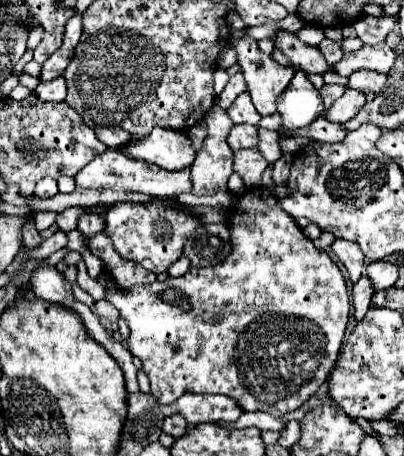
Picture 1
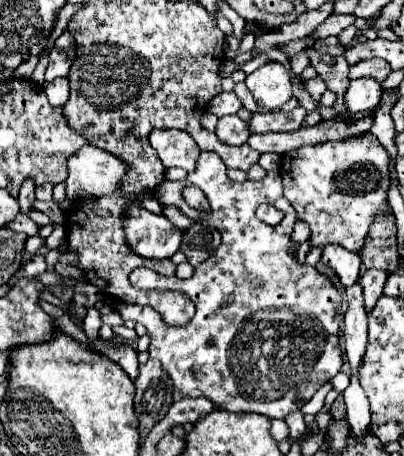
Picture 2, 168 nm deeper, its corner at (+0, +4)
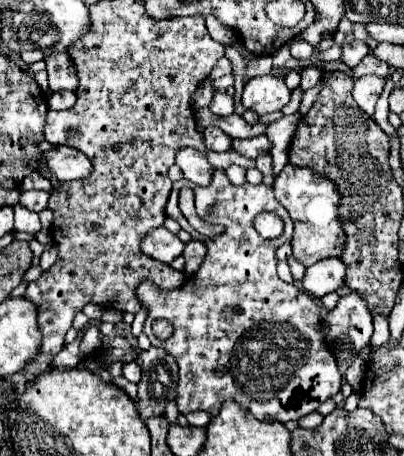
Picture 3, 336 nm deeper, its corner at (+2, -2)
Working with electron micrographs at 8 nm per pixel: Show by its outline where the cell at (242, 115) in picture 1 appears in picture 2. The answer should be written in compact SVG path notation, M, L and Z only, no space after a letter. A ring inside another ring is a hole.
M220 92L216 98L212 98L212 102L208 104L208 110L212 114L216 114L218 118L228 116L228 114L236 114L242 108L242 102L238 100L238 96L234 92Z

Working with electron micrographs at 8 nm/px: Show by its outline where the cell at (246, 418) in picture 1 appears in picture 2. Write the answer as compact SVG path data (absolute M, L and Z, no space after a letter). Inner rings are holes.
M294 410L292 414L288 414L286 424L288 424L288 430L290 430L290 432L288 432L288 438L290 438L290 440L300 438L300 436L304 434L304 430L306 430L306 422L304 422L304 416L302 416L300 410Z

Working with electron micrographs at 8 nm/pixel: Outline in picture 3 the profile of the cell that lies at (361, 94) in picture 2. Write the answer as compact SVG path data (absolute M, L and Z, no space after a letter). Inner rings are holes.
M364 76L364 78L354 80L352 96L354 96L356 104L358 104L368 116L372 116L372 114L374 114L376 100L378 100L378 96L382 94L382 90L384 90L384 78L380 78L380 76Z

